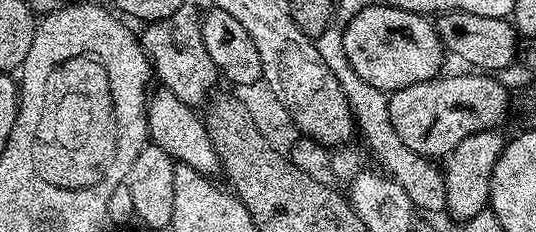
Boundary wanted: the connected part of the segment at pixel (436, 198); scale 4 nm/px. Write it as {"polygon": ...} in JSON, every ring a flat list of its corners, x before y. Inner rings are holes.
{"polygon":[[331,26,327,32,316,37,316,43,320,50,320,58,336,74,340,86,350,99,350,110,354,114,354,122,360,136,366,139,366,144,378,155,378,160,383,164,390,179,395,180,400,186,404,186,404,194,412,198,415,209,422,212,442,212,446,207,446,173,441,167,438,168,433,159,429,156,416,154,416,150,408,150,404,142,396,134,392,126,392,119,389,113,390,97,387,93,380,91,376,86,368,86,356,70,352,70,352,62,346,53,346,47,342,41,342,32,337,27]]}

